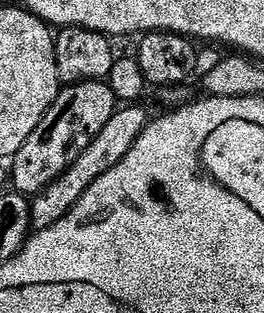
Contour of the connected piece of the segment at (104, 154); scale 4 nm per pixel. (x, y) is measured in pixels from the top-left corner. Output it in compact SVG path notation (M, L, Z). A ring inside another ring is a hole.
M141 106L118 107L111 122L107 122L107 126L99 130L91 146L87 146L87 150L83 150L83 154L75 158L72 166L29 200L29 227L33 232L42 232L47 230L47 226L55 226L55 222L62 220L77 205L79 198L83 198L85 191L96 180L103 178L103 174L107 174L107 170L111 170L116 164L123 162L123 158L131 150L131 146L135 146L139 134L143 134L151 119L150 113L147 114L137 107Z

